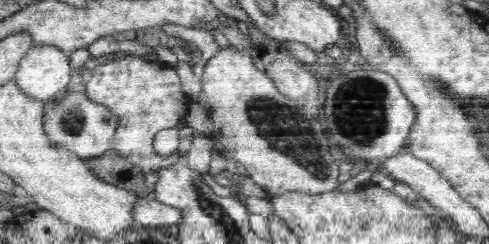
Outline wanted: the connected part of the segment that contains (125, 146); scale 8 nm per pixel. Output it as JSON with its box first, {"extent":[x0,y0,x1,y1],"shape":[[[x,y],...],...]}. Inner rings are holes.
{"extent":[86,55,189,174],"shape":[[[133,55],[99,65],[86,76],[86,96],[95,103],[107,106],[118,119],[113,138],[113,154],[125,156],[144,174],[165,170],[180,161],[178,152],[161,157],[153,147],[158,131],[175,126],[185,119],[189,109],[189,97],[183,93],[179,74],[173,67],[159,61],[143,61]]]}

